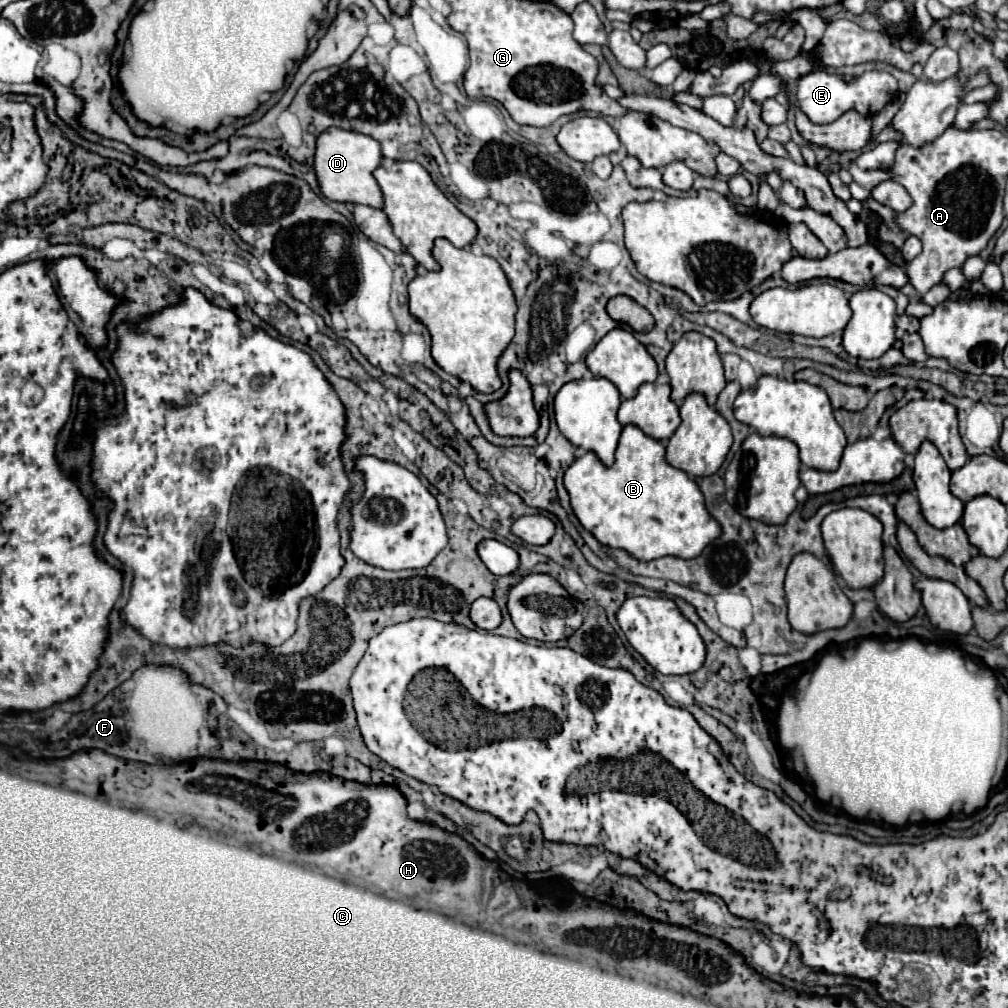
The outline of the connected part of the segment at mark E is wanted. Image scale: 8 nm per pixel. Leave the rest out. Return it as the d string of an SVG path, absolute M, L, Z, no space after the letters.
M814 71L804 75L798 81L798 107L808 115L808 119L816 125L826 125L830 121L836 121L842 113L854 109L862 115L874 115L880 109L884 109L884 105L888 105L898 93L898 83L896 79L886 73L886 71L868 71L860 77L854 79L854 83L844 83L840 77L824 73L824 71Z

